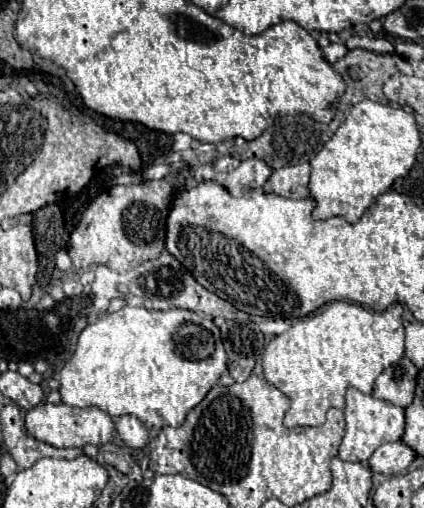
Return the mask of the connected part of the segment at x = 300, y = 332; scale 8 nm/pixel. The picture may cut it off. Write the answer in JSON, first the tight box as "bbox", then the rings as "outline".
{"bbox":[263,302,403,426],"outline":[[[329,302],[321,308],[323,312],[309,314],[293,324],[281,336],[275,336],[263,352],[263,372],[265,380],[279,388],[289,400],[291,408],[285,414],[285,426],[321,426],[325,422],[325,414],[329,408],[343,408],[343,394],[347,386],[357,388],[363,394],[371,394],[375,378],[393,362],[397,362],[403,352],[403,320],[401,320],[401,304],[387,308],[385,312],[373,312],[353,302]]]}

